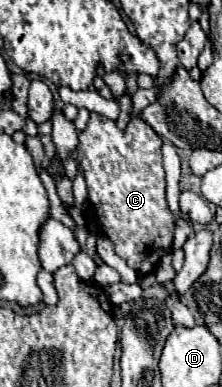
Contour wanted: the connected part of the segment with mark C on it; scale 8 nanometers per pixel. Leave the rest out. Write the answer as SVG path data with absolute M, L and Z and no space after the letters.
M91 113L89 121L87 121L87 127L85 127L83 131L77 131L77 137L79 137L79 145L77 145L77 149L73 151L73 159L77 161L77 165L79 165L81 171L83 171L83 177L85 177L85 183L87 183L87 201L93 203L93 205L89 205L89 215L87 215L89 223L95 223L95 225L101 229L101 235L105 233L105 237L111 239L111 243L113 243L113 247L115 247L115 253L117 253L121 259L125 259L127 265L137 271L137 275L147 275L147 273L151 273L151 271L155 269L155 265L161 261L161 257L169 253L171 243L173 243L173 213L171 213L171 209L169 209L167 203L165 203L165 171L163 171L163 161L161 161L161 137L159 137L141 117L135 117L133 121L129 121L129 125L127 125L125 129L119 129L115 121L99 115L99 113Z

